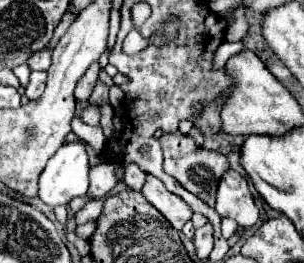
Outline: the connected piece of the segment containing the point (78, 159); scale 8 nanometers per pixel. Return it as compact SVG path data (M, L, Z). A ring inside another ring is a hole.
M81 142L63 144L39 178L39 198L47 206L67 206L89 188L89 160Z

